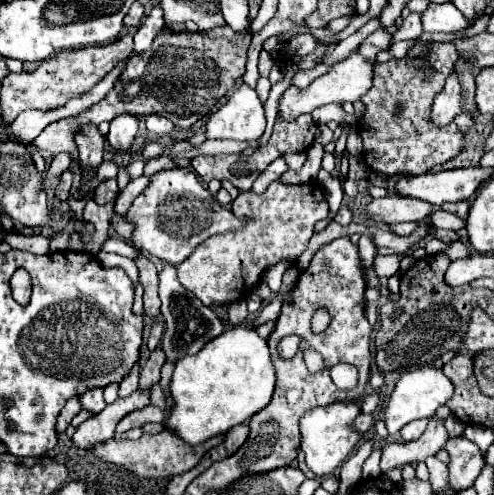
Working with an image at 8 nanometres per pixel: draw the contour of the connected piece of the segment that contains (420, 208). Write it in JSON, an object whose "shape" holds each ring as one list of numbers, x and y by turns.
{"shape":[[395,194,371,200,371,204,367,206,369,216,379,224,421,222,429,214,433,214,433,210,435,208,429,202,415,200,415,198,401,198,401,196,395,196]]}

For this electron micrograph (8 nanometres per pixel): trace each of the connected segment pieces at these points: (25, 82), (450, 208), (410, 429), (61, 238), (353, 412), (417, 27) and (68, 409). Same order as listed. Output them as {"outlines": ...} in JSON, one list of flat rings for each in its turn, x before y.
{"outlines":[[[127,32,107,46,87,46,81,50,63,50,47,58,35,72,7,74,1,86,3,120,11,124,23,110,55,110,69,98,77,98,103,80,119,62,133,54,133,34]],[[461,200,461,202,455,202,455,204,443,204,441,210,447,210,447,212,453,212,461,218,467,218,467,212,469,212,469,200]],[[415,420,415,422,409,422,407,426,403,426,401,436,403,436,405,442,417,440,425,432,425,428,427,428,427,420]],[[61,232,59,236,55,236,51,240,51,252,63,252,69,248,69,240,71,240,71,232]],[[355,400,333,402,331,406,315,408,315,410,309,410,309,414,303,414,303,418,301,418,301,450,305,454,307,468,315,476,325,478,331,472,335,472,335,468,339,464,343,464,343,460,349,456,349,452,361,440,363,434,353,428,353,420,359,414,361,414,361,404]],[[409,12,409,14,403,18,399,30,393,34,393,42,397,42,397,40,415,40,415,38,419,38,421,34,423,34,421,14,419,14,419,12]],[[71,398,71,400,65,404,65,408,61,410,61,414,59,414,59,420,57,420,57,434,65,432,65,428,67,428,67,426,71,424,71,420,79,414,79,410,81,410,79,398]]]}

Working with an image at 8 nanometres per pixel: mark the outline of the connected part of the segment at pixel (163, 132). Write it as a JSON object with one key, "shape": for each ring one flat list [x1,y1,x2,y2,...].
{"shape":[[149,114,149,116,145,118,145,124,147,124,147,130,153,132,153,134,157,134,157,136,167,136,167,134,171,134,173,128,175,128,173,122,167,120,167,118,161,116,161,114]]}

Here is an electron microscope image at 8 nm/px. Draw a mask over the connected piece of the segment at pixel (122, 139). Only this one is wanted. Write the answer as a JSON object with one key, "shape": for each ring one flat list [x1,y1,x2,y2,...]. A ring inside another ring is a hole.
{"shape":[[119,114,111,120,111,130,107,134,107,140,115,152,123,152,133,144,133,138,137,134,137,116,131,114]]}

